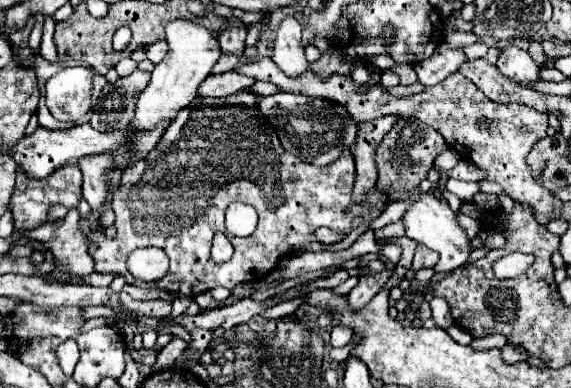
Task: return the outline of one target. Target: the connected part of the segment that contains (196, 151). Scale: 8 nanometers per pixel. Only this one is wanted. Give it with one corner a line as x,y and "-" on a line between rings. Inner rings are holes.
244,90
244,92
236,92
236,94
232,94
232,96
226,96
226,98
196,98
188,108
184,108
182,112
176,114
176,118
174,118
174,120
170,122
170,126
166,128
164,138
160,138
160,144
156,144
156,148
146,156
146,164
144,164
144,160
138,160
132,168
128,168
128,170
122,174
120,186
116,188
116,192
114,192
114,196
112,196
112,208
114,208
114,212
116,212
116,228
118,228
116,236
114,236
114,238
106,238
106,236
88,236
88,252
90,252
90,256
94,258
94,268
96,268
98,274
122,274
122,276
128,278
128,284
132,284
132,282
130,282
130,276
128,276
128,270
126,270
126,266
124,266
126,256
128,256
132,250
140,248
140,246
158,246
158,248
162,248
162,250
170,256
170,274
166,274
166,276
158,282
158,288
164,288
164,290
168,290
168,292
172,292
172,294
196,296
196,294
202,294
202,292
206,292
206,290
216,288
216,286
224,286
224,288
230,288
230,290
232,290
236,284
258,282
262,276
266,276
270,270
274,270
274,268
280,264
280,256
286,256
286,254
292,254
292,252
300,252
300,250
302,250
302,252
306,252
306,250
324,250
324,248
330,248
330,250
350,248
350,246
356,242
356,238
358,238
362,232
368,230
369,224
386,208
387,197
380,191
373,190
368,193
366,202
362,204
354,204
354,202
352,202
352,188
354,188
354,156
352,156
352,152
350,152
350,150
344,150
334,162
330,162
330,164
326,164
326,166
314,166
314,164
300,162
296,156
292,156
290,152
286,152
286,150
280,146
280,140
278,140
278,136
274,134
272,126
268,124
268,120
264,120
264,114
256,108
258,100
260,100
258,94
252,94
252,92
246,92
246,90
-
240,108
248,108
248,130
230,130
230,128
220,130
220,122
224,122
224,124
228,126
230,122
234,122
234,116
236,116
236,122
240,122
240,116
242,116
242,110
240,110
-
162,202
166,204
164,208
160,208
-
230,202
246,202
246,204
252,204
252,206
258,210
258,228
254,230
252,236
248,236
248,238
238,238
238,236
232,236
232,234
226,232
226,226
224,226
224,212
226,212
226,208
228,208
-
360,215
363,216
362,224
360,224
358,228
352,228
352,220
-
320,226
328,226
328,228
334,228
334,230
350,230
350,236
348,236
346,240
338,242
338,244
324,246
324,244
318,244
318,242
316,242
316,236
314,236
314,232
316,232
-
216,232
224,232
226,238
230,240
230,244
234,246
234,256
232,256
228,262
224,262
224,264
214,264
214,262
210,262
210,248
212,248
212,238
214,238

